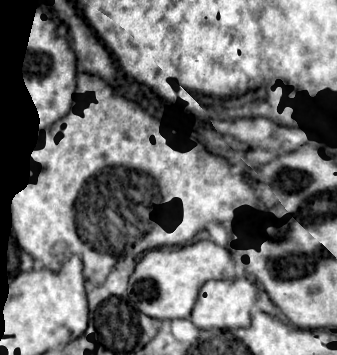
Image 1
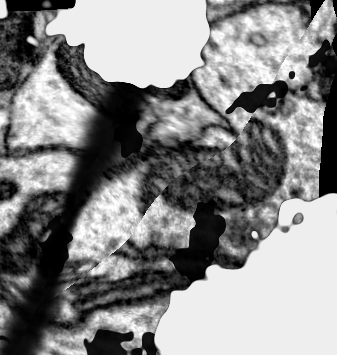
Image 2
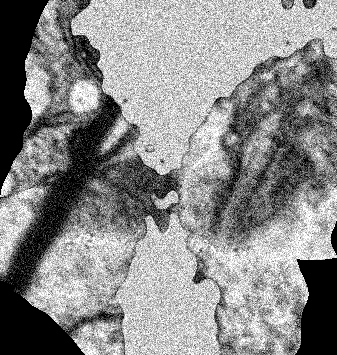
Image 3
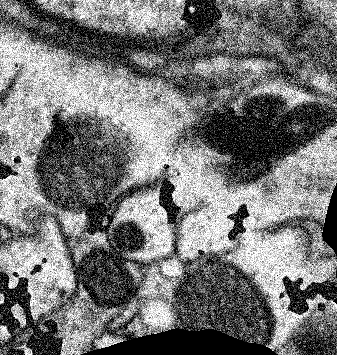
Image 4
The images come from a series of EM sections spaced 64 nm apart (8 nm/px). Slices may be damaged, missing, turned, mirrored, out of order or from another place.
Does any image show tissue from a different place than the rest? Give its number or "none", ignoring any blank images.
none

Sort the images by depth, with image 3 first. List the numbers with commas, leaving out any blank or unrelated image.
3, 2, 4, 1

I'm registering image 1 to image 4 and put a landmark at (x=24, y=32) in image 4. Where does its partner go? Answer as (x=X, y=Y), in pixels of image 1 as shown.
(x=106, y=87)

